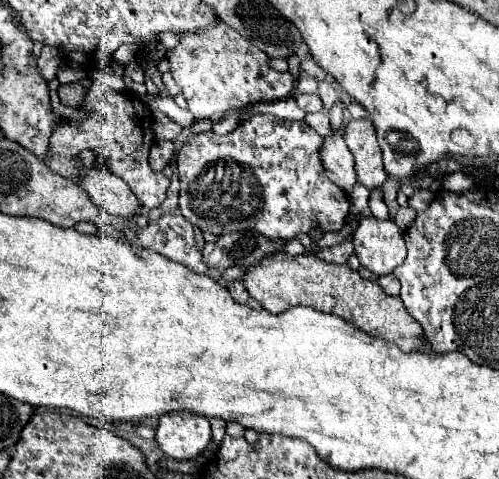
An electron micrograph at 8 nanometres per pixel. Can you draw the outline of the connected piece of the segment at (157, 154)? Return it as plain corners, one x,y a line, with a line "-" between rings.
158,140
152,144
152,150
150,150
150,156
148,156
148,162
152,166
152,170
156,172
162,172
170,160
174,156
174,144
168,142
168,140

